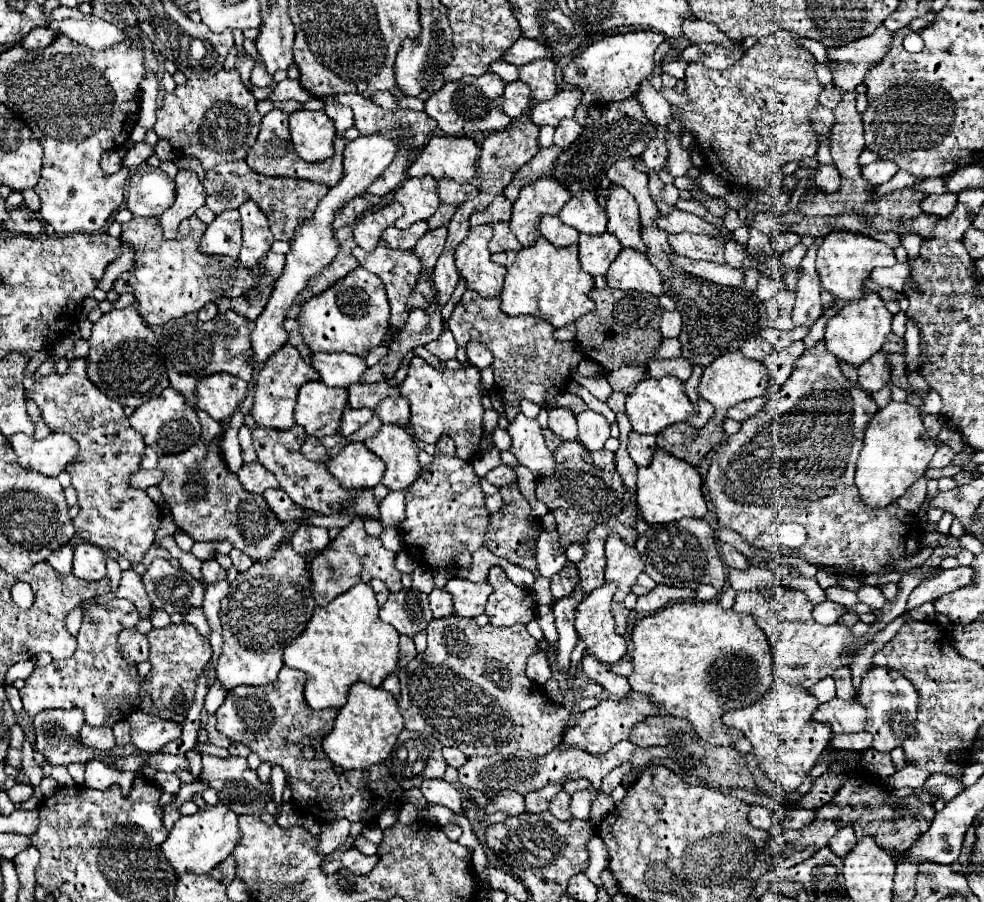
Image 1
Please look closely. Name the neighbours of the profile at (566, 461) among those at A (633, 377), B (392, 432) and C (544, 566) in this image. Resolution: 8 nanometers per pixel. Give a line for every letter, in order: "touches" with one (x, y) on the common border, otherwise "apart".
A: apart
B: apart
C: touches (558, 541)

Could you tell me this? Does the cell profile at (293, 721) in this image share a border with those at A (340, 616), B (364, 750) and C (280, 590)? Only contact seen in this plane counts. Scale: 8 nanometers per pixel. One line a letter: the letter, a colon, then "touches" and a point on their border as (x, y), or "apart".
A: touches (304, 683)
B: touches (325, 736)
C: touches (258, 685)

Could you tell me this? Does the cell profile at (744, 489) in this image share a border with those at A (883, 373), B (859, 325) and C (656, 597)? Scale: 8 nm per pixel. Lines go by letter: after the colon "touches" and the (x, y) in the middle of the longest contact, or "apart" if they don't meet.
A: touches (865, 389)
B: touches (830, 351)
C: apart

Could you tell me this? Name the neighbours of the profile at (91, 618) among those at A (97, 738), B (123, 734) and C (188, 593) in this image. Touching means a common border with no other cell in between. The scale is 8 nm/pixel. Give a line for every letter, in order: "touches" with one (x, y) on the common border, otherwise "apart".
A: touches (97, 726)
B: touches (118, 719)
C: apart

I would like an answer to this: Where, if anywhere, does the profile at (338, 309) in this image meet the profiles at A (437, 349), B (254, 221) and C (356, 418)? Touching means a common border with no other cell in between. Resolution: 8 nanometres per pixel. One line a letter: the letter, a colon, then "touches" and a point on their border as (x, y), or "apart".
A: apart
B: apart
C: apart

